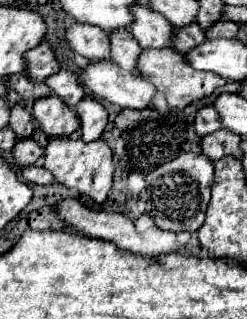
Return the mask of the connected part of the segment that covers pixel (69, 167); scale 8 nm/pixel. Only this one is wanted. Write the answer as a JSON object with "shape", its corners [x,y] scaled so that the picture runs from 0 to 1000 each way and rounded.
{"shape":[[[215,433],[174,483],[174,527],[198,533],[223,564],[271,589],[296,589],[328,602],[336,614],[360,614],[377,633],[417,639],[433,621],[433,602],[449,596],[449,558],[457,558],[457,502],[449,502],[449,464],[417,439],[385,445],[336,445],[287,439],[287,433]]]}

